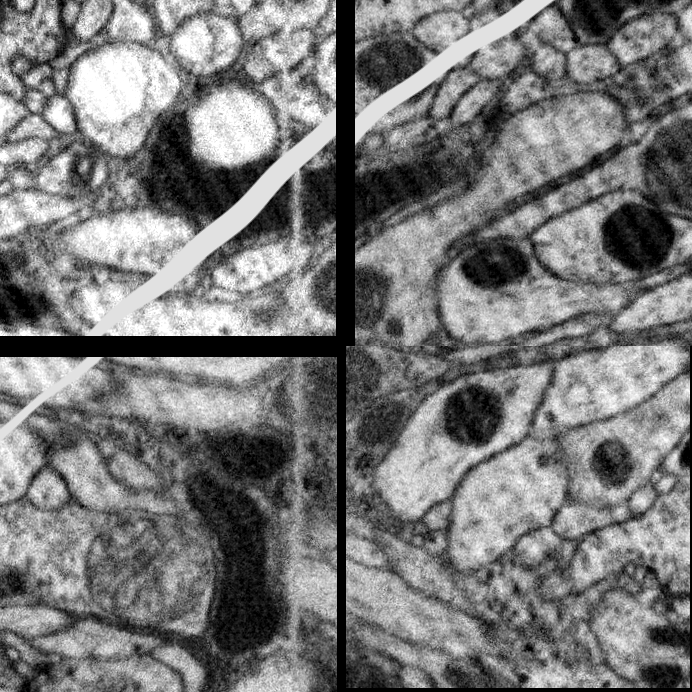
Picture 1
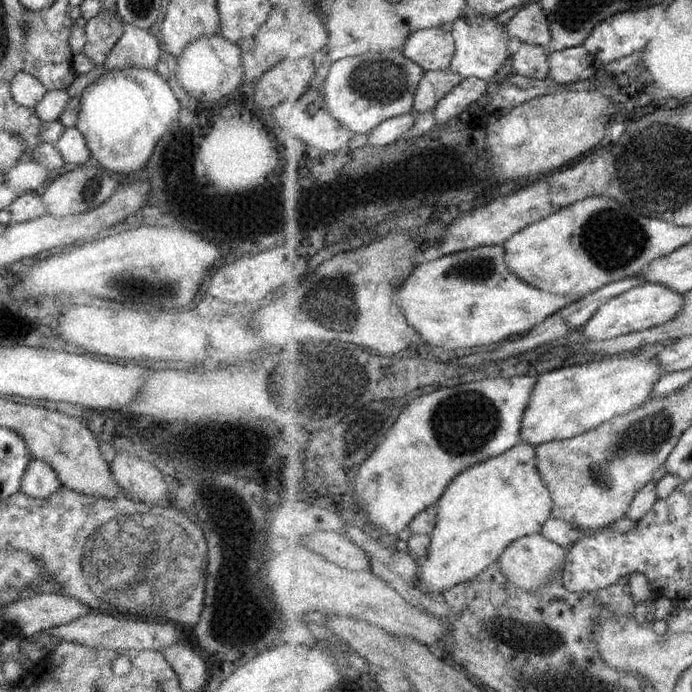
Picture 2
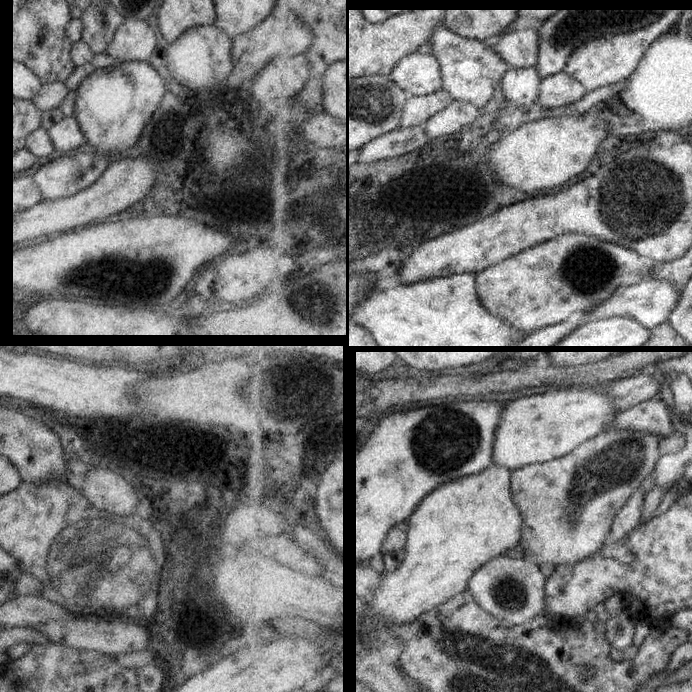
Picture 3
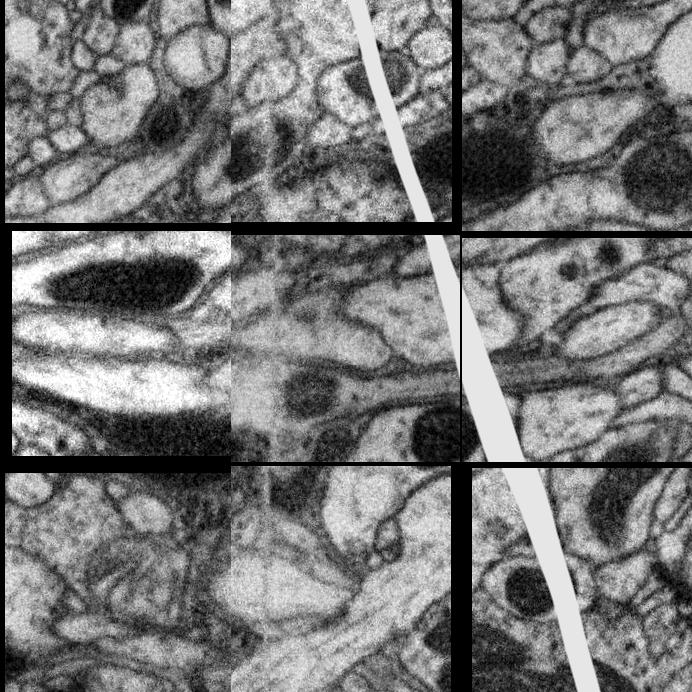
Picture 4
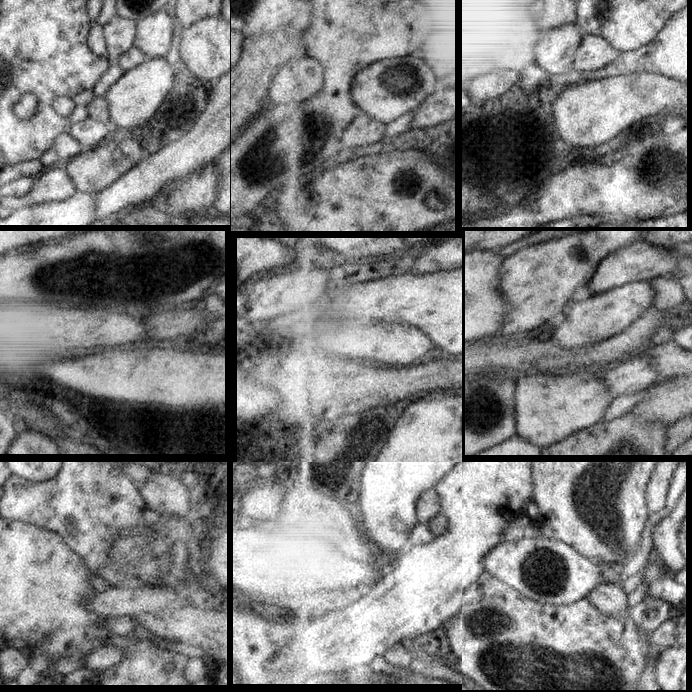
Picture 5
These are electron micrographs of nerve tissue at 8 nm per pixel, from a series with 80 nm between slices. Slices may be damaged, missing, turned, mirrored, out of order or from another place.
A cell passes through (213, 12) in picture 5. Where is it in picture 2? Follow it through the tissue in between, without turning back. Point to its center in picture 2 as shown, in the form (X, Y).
(194, 14)

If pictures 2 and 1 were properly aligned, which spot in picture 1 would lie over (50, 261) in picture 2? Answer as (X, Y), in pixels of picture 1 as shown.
(46, 238)

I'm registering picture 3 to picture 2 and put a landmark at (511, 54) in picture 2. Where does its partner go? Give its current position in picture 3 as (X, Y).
(495, 77)

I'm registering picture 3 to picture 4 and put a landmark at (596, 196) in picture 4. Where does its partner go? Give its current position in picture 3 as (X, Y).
(572, 220)

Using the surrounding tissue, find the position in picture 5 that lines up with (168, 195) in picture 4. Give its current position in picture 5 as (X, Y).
(187, 187)

